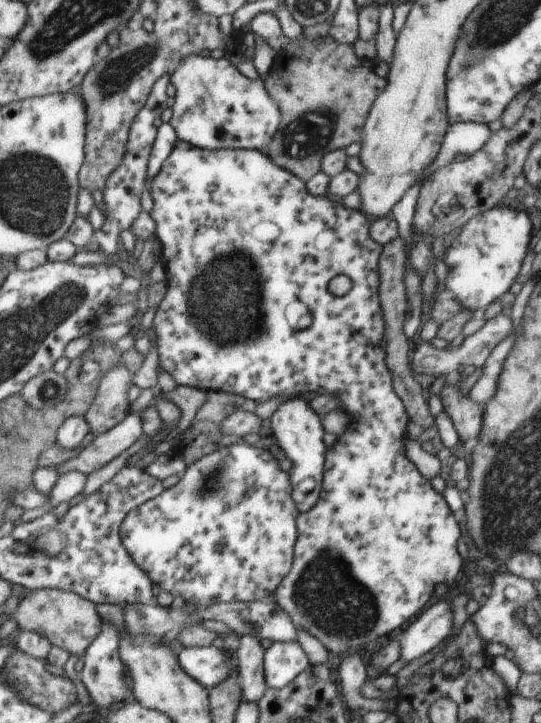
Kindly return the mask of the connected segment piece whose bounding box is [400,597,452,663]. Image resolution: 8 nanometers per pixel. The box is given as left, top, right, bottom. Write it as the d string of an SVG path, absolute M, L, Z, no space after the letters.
M452 597L436 601L430 609L417 615L407 630L400 634L401 658L407 663L436 648L452 632Z

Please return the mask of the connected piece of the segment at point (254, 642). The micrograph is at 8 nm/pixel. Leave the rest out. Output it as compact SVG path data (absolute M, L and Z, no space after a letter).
M239 635L238 638L239 644L235 652L239 662L237 672L244 680L244 687L241 689L242 700L257 703L262 700L268 687L263 667L266 650L258 637Z

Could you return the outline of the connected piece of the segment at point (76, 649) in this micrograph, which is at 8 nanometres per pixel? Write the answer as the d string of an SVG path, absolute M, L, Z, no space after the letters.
M36 589L19 603L14 614L15 620L24 631L43 633L53 646L59 646L79 658L84 658L88 649L102 634L104 620L95 602L81 594L62 589Z

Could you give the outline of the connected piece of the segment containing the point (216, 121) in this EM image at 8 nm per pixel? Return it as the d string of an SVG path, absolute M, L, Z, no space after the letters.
M188 55L184 62L169 76L169 80L176 87L174 97L173 116L169 123L176 131L180 141L186 141L201 149L256 149L266 154L269 143L278 130L281 112L277 102L268 94L263 80L252 80L242 75L232 63L222 57L213 60L200 55Z

